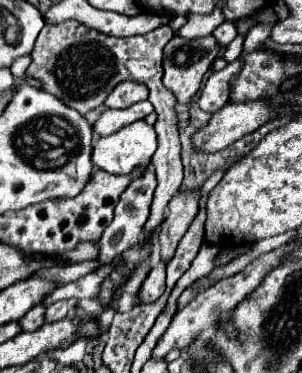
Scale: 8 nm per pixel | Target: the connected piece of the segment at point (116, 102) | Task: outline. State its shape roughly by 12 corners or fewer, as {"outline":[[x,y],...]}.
{"outline":[[137,81],[119,83],[105,107],[125,109],[149,97]]}

